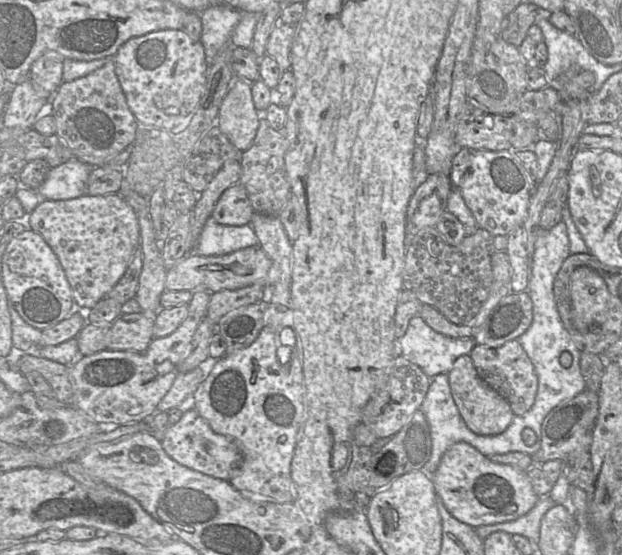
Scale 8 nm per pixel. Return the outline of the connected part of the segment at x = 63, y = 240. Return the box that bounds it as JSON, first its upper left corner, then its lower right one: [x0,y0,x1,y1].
[25,192,140,311]

